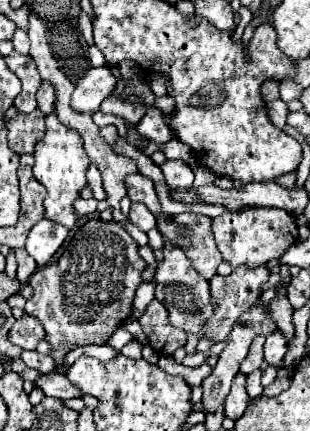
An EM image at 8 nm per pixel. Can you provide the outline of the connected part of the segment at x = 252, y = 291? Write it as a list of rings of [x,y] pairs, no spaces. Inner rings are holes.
[[[239,266],[235,268],[229,276],[215,276],[209,282],[211,288],[211,302],[213,302],[213,316],[203,324],[205,328],[205,338],[211,340],[213,344],[227,340],[231,328],[233,328],[233,320],[237,320],[237,316],[241,316],[241,312],[249,310],[249,304],[253,304],[253,300],[259,298],[259,288],[269,280],[269,270],[267,266],[257,266],[257,268],[245,268]]]

